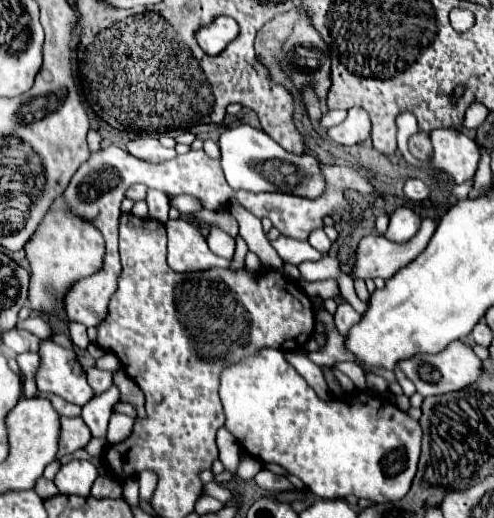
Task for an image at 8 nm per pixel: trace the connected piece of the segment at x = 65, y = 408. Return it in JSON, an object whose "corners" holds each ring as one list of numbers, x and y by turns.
{"corners":[[39,392,39,396,45,396,45,398,49,398,51,402,53,402,53,408,61,414,61,416,81,416,81,408,79,406,73,406,71,402,65,402,63,398,59,398,59,396,55,396,55,394,41,394]]}

